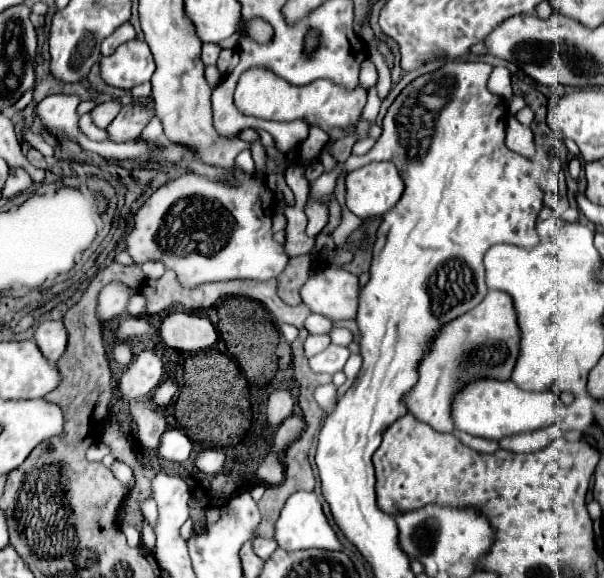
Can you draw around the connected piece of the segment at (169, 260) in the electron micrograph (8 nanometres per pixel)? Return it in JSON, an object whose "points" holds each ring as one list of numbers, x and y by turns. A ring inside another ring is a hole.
{"points":[[233,167,233,181,209,179,205,175,185,173,179,179,173,179,163,187,159,187,137,211,135,227,127,237,127,253,139,265,145,261,161,261,167,269,177,273,179,283,187,289,203,283,231,281,231,279,269,281,279,277,289,263,285,247,273,239,271,231,273,213,275,213,275,191,267,185,267,175,261,171,243,173,241,169]]}

